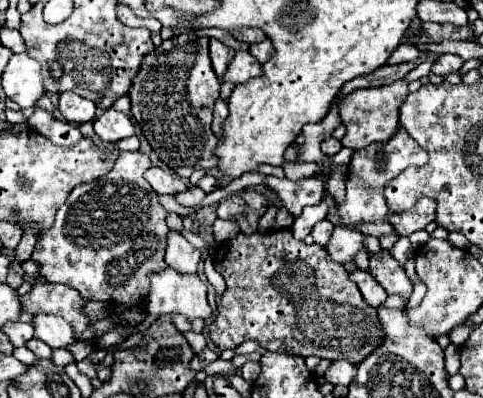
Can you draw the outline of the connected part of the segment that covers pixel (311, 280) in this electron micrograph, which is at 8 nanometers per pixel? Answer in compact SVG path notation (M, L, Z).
M274 229L266 235L238 233L234 239L222 241L214 253L214 267L226 281L226 291L216 295L216 319L210 323L210 339L214 345L224 349L236 349L244 341L256 341L260 347L278 353L294 353L302 357L322 357L322 359L346 359L358 365L368 357L380 341L384 341L384 331L374 307L364 303L360 289L348 279L348 271L342 263L328 259L322 245L306 245L292 237L290 229Z

